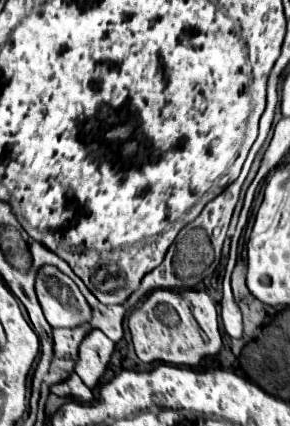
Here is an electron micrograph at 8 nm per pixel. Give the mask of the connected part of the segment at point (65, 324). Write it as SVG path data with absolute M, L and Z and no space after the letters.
M41 267L35 287L45 319L51 327L71 329L91 319L91 307L79 287L57 267Z

